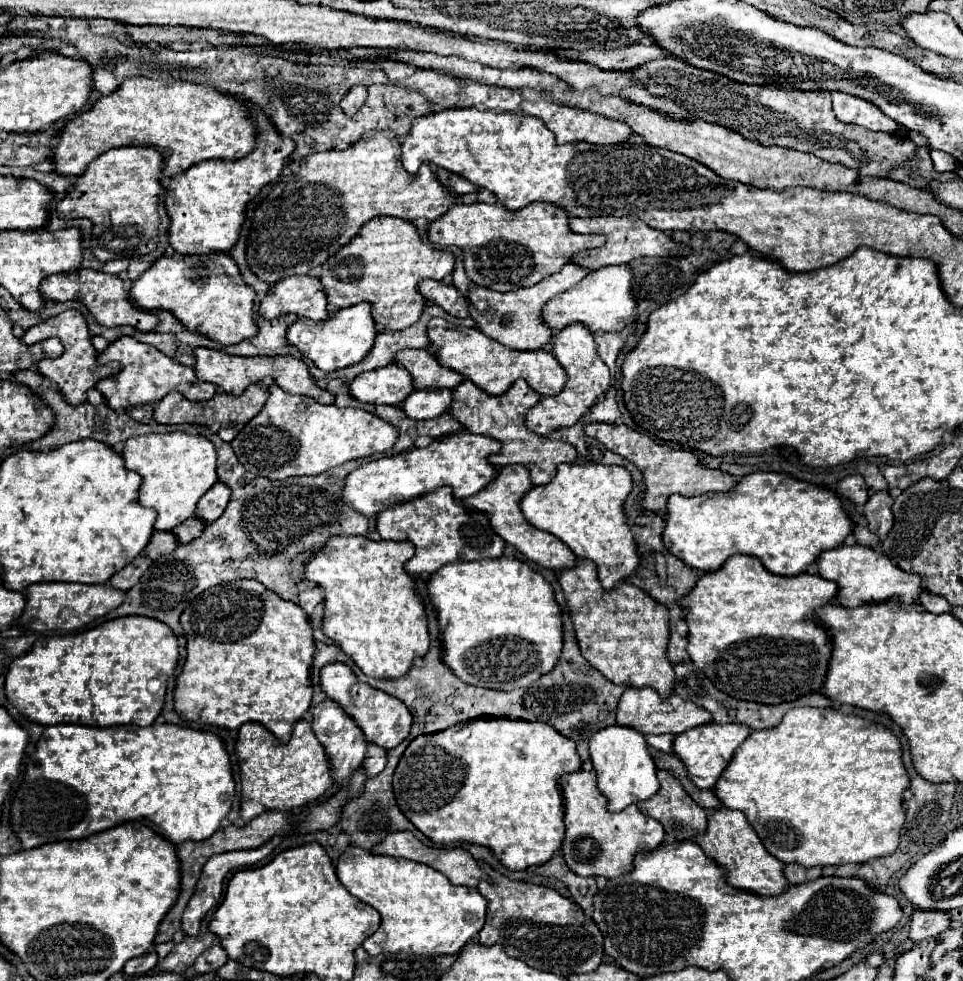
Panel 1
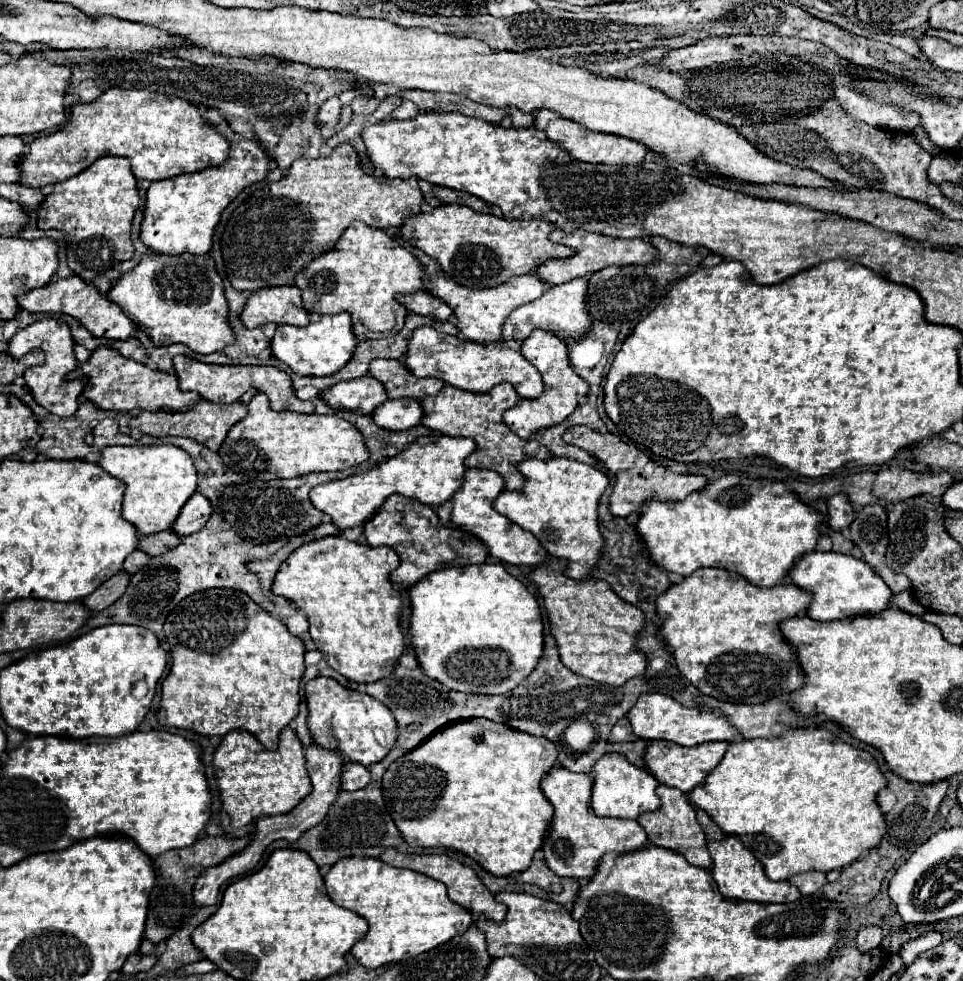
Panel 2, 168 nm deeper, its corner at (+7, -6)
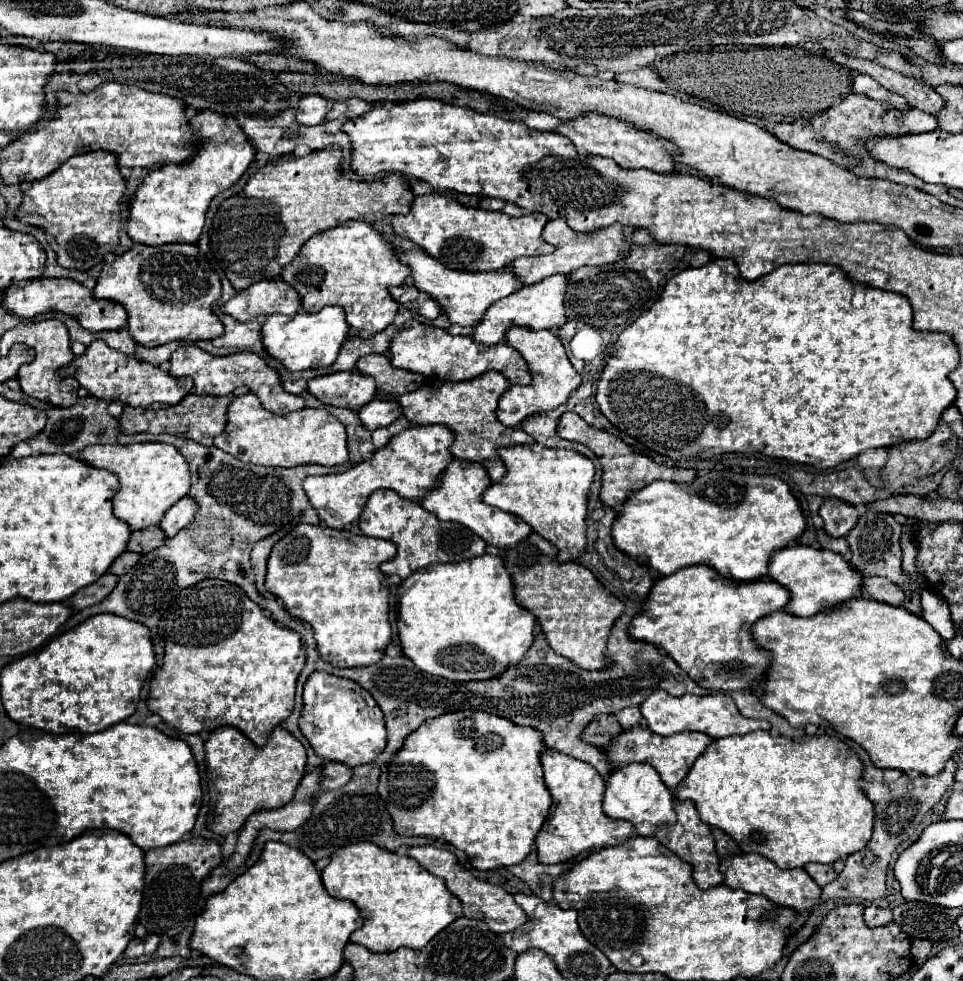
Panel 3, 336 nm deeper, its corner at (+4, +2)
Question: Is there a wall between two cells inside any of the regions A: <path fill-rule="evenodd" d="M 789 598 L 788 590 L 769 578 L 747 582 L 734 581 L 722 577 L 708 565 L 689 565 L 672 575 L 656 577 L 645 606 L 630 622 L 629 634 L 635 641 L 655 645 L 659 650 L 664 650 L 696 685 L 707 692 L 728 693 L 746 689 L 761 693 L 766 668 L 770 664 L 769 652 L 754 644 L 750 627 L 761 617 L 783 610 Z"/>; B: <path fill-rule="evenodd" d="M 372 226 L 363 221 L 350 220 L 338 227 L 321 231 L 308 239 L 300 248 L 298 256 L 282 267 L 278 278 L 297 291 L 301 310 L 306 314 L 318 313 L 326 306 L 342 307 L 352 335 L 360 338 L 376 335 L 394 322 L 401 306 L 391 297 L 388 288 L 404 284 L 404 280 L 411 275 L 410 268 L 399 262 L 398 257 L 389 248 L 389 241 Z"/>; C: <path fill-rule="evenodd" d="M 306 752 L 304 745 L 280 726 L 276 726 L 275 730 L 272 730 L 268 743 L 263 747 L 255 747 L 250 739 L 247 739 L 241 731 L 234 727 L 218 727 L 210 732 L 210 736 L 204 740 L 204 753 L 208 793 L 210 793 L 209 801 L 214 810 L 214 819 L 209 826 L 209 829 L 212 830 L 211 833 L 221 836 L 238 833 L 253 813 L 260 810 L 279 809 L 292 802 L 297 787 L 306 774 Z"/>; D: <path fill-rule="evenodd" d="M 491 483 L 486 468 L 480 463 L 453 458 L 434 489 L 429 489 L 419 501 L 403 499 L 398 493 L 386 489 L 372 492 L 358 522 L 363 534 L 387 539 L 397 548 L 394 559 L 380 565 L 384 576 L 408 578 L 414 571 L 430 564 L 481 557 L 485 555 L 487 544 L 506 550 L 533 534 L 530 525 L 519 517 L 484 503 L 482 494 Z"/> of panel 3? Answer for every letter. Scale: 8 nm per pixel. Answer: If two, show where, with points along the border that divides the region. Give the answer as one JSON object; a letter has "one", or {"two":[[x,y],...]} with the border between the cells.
{"A":"one","B":"one","C":"one","D":{"two":[[419,501],[427,510],[432,511],[440,519],[463,524],[477,534],[486,544]]}}

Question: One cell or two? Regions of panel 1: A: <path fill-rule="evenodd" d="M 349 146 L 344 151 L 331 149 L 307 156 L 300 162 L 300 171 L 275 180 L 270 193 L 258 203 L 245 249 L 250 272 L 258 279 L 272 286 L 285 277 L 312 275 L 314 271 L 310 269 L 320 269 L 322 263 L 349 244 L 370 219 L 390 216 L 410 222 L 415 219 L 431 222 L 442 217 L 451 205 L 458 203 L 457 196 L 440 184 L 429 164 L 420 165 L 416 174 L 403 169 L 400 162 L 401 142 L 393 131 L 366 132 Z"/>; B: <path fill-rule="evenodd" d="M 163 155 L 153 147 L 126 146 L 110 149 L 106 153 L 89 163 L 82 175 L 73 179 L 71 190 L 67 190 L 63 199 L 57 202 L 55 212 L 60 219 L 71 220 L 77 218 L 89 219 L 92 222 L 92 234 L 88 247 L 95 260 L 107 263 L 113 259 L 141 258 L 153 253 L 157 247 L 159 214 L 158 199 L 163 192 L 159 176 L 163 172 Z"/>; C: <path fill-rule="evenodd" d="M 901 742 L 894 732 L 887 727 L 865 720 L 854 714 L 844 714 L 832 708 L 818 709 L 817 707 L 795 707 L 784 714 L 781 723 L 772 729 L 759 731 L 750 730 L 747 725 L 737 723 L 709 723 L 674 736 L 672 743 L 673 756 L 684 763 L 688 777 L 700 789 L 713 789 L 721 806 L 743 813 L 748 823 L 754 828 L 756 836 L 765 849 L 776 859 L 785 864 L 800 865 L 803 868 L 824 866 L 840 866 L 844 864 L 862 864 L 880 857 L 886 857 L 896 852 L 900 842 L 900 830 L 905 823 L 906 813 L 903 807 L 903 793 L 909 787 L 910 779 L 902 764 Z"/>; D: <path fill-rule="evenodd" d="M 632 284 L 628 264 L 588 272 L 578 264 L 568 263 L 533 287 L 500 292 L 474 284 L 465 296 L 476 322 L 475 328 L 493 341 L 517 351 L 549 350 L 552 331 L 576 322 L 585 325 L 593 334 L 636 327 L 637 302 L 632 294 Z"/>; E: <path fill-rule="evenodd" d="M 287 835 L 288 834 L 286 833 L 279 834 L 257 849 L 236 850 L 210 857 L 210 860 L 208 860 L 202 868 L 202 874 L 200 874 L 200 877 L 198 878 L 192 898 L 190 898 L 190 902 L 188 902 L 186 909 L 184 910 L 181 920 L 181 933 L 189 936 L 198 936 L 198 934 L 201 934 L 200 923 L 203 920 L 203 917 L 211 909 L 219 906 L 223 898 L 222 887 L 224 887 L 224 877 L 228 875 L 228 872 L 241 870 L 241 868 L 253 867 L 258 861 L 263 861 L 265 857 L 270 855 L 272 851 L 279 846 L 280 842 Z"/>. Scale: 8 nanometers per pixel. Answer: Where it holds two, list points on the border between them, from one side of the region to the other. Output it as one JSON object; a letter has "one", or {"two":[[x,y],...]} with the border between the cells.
{"A":"one","B":"one","C":{"two":[[751,730],[733,751],[730,760],[721,771],[713,788]]},"D":{"two":[[588,274],[572,287],[554,296],[542,307],[540,317],[552,330]]},"E":"one"}

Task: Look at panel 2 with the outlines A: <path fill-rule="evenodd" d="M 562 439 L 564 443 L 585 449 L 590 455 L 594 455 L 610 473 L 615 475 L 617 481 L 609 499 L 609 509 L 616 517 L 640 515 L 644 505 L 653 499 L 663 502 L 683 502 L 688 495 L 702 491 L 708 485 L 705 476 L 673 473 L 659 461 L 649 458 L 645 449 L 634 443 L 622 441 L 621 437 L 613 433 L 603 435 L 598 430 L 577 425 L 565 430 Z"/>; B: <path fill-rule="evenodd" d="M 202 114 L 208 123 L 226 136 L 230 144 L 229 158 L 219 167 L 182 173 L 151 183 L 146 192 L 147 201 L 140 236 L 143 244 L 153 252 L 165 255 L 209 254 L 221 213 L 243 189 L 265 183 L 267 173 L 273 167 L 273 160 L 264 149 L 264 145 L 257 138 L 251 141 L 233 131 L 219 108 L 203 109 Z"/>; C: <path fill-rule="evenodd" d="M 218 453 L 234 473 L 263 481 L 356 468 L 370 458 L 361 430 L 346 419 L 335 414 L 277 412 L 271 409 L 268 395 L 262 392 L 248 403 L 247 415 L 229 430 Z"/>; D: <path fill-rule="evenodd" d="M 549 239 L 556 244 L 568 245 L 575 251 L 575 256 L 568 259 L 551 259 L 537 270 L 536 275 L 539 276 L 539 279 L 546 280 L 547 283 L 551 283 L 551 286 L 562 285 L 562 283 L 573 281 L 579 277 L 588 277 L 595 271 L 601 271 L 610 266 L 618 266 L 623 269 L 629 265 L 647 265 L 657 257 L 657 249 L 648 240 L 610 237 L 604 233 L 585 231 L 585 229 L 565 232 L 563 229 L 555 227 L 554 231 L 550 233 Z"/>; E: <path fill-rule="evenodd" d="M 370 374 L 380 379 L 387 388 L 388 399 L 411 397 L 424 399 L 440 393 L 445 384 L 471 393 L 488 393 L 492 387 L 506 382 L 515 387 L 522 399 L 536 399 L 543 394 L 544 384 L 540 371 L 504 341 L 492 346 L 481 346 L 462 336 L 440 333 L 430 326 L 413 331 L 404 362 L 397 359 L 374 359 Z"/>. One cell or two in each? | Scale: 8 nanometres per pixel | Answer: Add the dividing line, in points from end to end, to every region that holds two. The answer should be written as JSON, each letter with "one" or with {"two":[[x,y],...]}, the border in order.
{"A":"one","B":"one","C":"one","D":"one","E":{"two":[[404,362],[415,375],[419,377],[440,378],[445,383]]}}

